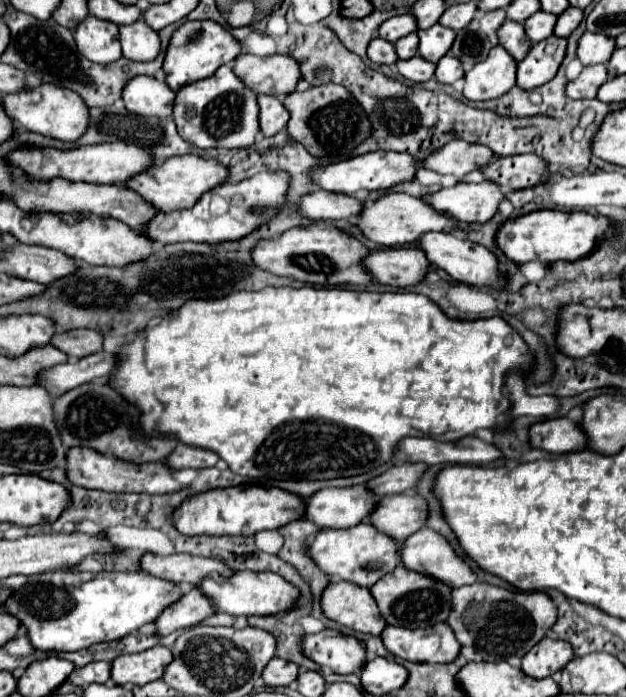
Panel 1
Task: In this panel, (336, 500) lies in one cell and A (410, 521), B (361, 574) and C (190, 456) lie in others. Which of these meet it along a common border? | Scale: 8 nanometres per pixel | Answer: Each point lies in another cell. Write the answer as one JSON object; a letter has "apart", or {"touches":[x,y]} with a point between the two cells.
{"A":{"touches":[371,509]},"B":{"touches":[343,527]},"C":"apart"}

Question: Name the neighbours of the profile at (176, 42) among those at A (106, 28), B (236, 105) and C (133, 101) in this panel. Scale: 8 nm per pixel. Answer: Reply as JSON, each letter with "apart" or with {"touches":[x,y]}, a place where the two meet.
{"A":"apart","B":{"touches":[203,78]},"C":{"touches":[169,86]}}

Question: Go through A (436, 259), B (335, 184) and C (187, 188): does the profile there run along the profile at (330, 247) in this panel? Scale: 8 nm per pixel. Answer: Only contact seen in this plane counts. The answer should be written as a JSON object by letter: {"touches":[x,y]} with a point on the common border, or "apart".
{"A":"apart","B":"apart","C":"apart"}

